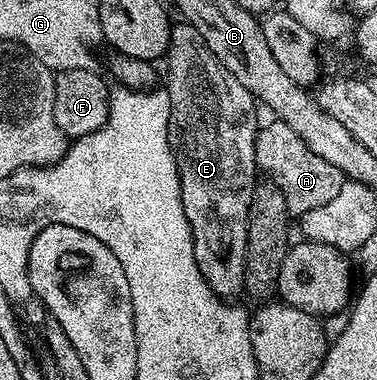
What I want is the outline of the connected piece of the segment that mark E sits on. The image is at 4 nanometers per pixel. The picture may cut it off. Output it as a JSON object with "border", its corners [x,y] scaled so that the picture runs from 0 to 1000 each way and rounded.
{"border":[[[496,58],[456,63],[446,113],[446,371],[467,403],[467,439],[477,447],[477,518],[493,563],[493,584],[509,608],[515,679],[541,739],[586,784],[626,784],[647,768],[647,682],[653,679],[653,616],[658,613],[658,547],[668,511],[684,487],[679,439],[682,266],[568,153],[568,142],[536,111],[536,89]]]}

